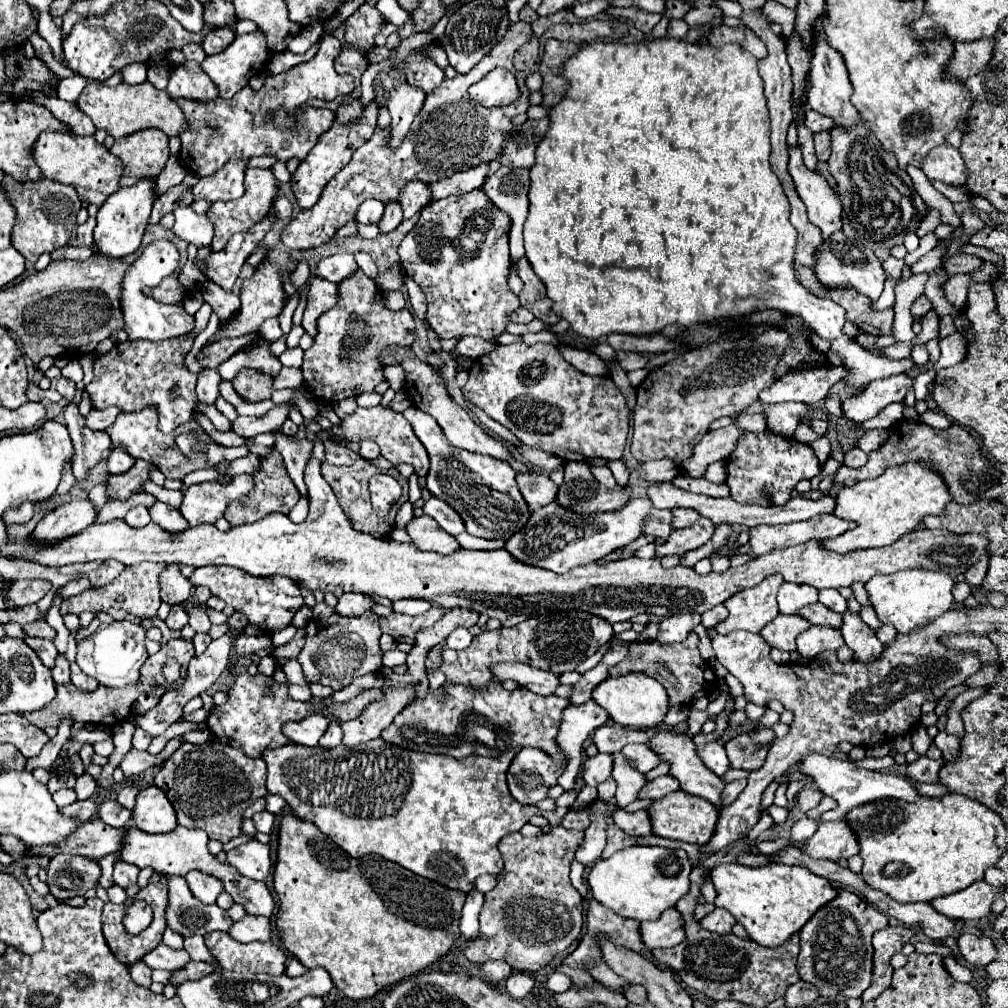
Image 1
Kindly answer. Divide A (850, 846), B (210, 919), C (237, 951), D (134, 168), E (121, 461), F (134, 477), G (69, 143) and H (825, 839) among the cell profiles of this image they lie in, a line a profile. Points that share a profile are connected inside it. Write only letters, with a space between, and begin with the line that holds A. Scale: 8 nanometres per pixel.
A H
B
C
D
E
F
G

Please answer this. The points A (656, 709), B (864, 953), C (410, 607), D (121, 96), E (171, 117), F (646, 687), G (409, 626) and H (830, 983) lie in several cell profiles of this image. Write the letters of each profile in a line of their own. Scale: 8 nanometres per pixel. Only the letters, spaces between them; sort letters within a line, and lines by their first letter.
A F
B H
C
D E
G

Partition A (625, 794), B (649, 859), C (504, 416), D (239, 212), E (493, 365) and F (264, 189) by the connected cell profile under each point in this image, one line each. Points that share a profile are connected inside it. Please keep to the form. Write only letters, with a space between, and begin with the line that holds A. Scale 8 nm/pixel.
A
B
C E
D F

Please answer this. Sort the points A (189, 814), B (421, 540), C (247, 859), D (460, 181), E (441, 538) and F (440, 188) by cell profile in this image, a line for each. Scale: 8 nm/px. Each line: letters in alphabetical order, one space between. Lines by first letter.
A
B E
C
D F

